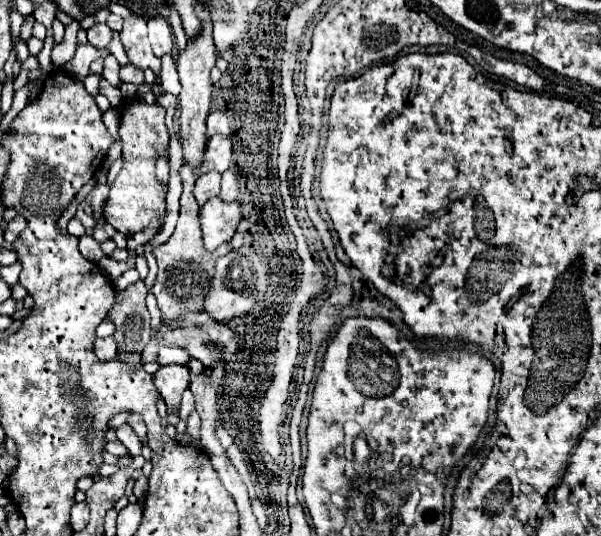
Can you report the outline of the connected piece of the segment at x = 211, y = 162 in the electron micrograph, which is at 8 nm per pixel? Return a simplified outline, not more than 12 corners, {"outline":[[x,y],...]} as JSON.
{"outline":[[214,135],[204,151],[200,175],[216,169],[224,173],[228,159],[228,139]]}

